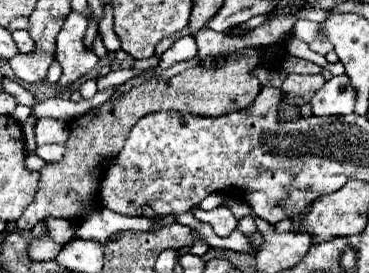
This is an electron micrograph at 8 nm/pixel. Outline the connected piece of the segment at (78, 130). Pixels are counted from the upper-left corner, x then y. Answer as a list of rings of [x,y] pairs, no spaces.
[[[270,44],[260,48],[244,48],[240,56],[228,56],[224,58],[224,66],[220,68],[204,68],[196,66],[190,70],[184,70],[176,76],[172,76],[168,82],[164,80],[150,80],[142,86],[134,86],[128,94],[124,94],[114,110],[110,110],[108,104],[102,104],[88,114],[72,120],[68,124],[70,138],[66,142],[66,154],[56,164],[46,164],[40,170],[40,184],[36,200],[22,212],[20,220],[16,222],[18,230],[28,230],[42,222],[46,216],[54,218],[70,218],[72,222],[82,220],[86,214],[100,208],[98,192],[100,182],[104,176],[104,160],[116,156],[128,134],[130,128],[146,114],[158,112],[158,110],[174,110],[174,112],[186,112],[192,116],[224,116],[236,110],[248,108],[262,84],[252,74],[256,68],[278,68],[274,64],[282,64],[284,60],[286,44]]]

